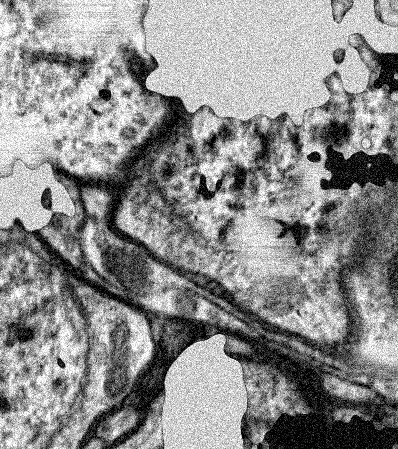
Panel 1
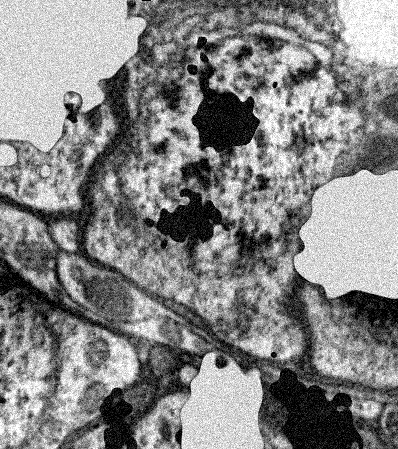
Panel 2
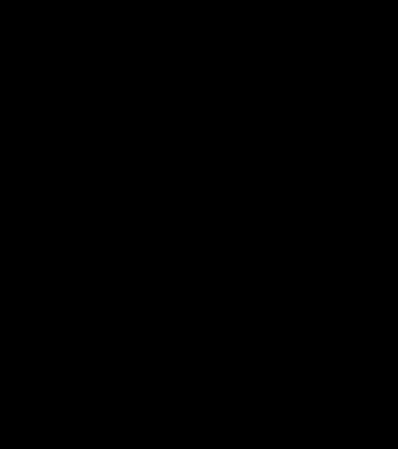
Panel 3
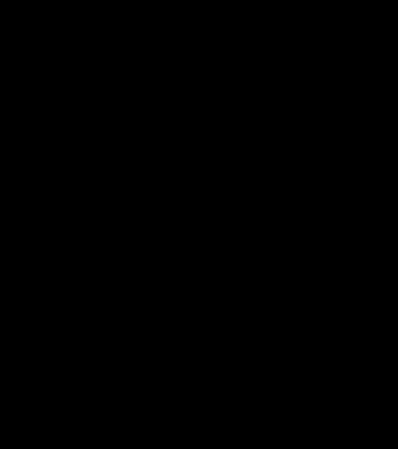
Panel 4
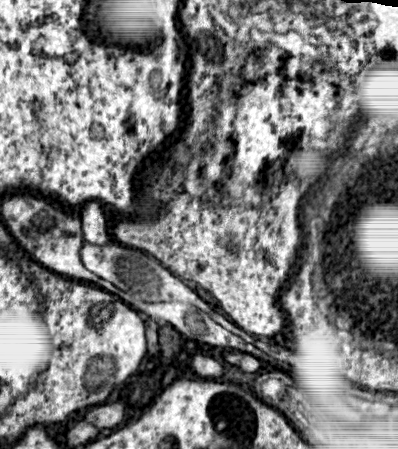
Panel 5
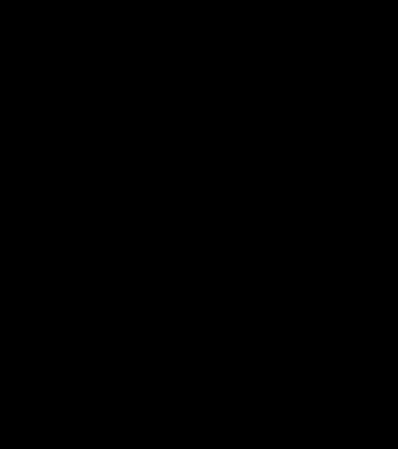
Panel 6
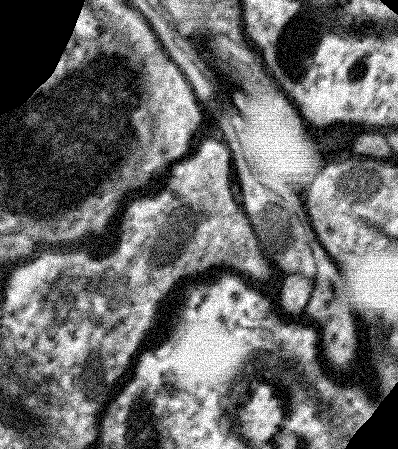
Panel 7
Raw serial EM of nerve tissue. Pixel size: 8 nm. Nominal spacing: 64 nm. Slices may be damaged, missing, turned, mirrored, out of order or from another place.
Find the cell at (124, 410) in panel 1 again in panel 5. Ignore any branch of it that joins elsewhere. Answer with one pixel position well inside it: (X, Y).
(112, 416)

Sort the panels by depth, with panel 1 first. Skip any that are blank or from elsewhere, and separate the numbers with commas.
1, 2, 5, 7

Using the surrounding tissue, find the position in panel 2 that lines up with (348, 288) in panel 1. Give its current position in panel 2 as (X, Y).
(308, 302)

